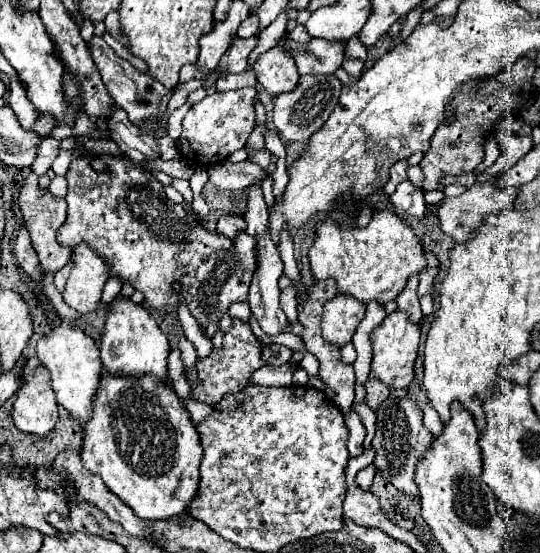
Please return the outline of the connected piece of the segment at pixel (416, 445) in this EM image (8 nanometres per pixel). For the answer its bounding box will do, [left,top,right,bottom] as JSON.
[373,396,433,496]

